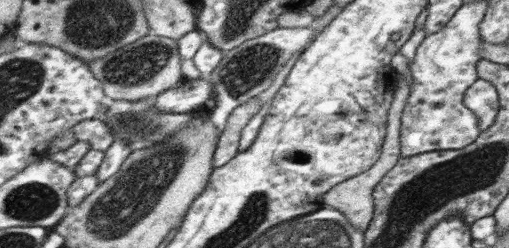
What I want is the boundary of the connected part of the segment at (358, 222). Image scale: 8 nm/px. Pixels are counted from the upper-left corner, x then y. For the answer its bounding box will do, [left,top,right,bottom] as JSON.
[325,80,409,230]

